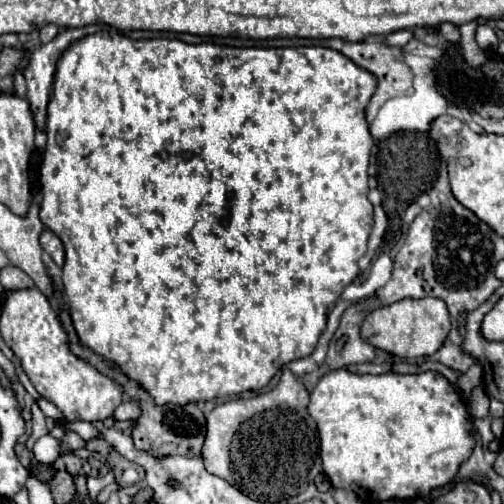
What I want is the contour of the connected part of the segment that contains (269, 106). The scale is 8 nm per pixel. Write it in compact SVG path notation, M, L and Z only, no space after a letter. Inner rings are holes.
M99 31L93 35L87 35L73 45L69 45L57 63L55 79L53 79L53 91L49 97L47 105L47 151L41 163L41 173L39 173L39 183L41 183L41 193L43 193L43 203L39 217L43 225L53 231L65 245L65 265L63 265L63 287L69 297L71 305L71 319L73 327L79 335L79 341L87 347L91 347L97 355L107 357L109 361L115 361L127 377L139 381L155 399L157 405L187 405L191 401L211 401L215 397L227 397L227 395L237 395L243 391L253 391L265 387L273 375L287 365L293 359L301 359L313 353L319 335L325 329L327 323L327 311L329 307L339 299L343 289L357 277L359 267L357 261L367 253L367 239L373 227L373 205L367 199L369 193L369 157L371 157L371 147L373 147L373 135L369 131L369 123L365 119L365 107L375 93L377 79L373 73L367 69L355 65L349 57L335 49L327 47L285 47L285 49L225 49L215 43L201 43L201 45L189 45L177 39L141 39L133 41L129 37L123 37L113 31Z

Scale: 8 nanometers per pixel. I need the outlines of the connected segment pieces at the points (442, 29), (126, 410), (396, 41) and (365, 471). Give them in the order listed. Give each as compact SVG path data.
M443 23L443 25L439 25L439 33L441 33L449 43L459 43L459 41L461 41L461 33L459 33L459 29L457 29L455 25L451 25L451 23Z
M133 399L125 401L123 405L119 405L119 409L113 413L113 417L119 421L119 419L137 419L141 415L141 409L139 409L139 403Z
M403 29L403 31L395 31L395 33L391 33L391 35L387 35L387 39L385 39L385 43L389 43L389 45L407 45L411 39L415 37L415 33L411 31L411 29Z
M337 369L321 377L311 393L309 415L315 419L321 439L323 471L333 487L351 489L365 503L387 499L427 497L433 489L445 487L465 463L475 447L471 435L473 423L467 419L467 407L455 387L437 371L415 375L355 375Z

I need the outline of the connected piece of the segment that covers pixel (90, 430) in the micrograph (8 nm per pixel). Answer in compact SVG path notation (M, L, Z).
M75 421L75 423L69 423L69 425L67 425L67 429L71 429L71 431L79 433L79 435L81 435L85 441L99 437L97 427L95 427L93 423L87 423L87 421Z

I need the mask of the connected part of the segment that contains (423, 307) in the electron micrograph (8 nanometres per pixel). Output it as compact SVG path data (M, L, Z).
M437 297L401 299L393 305L371 311L361 325L361 337L375 349L383 349L389 355L413 359L433 355L443 345L449 329L451 329L449 311L441 299Z

